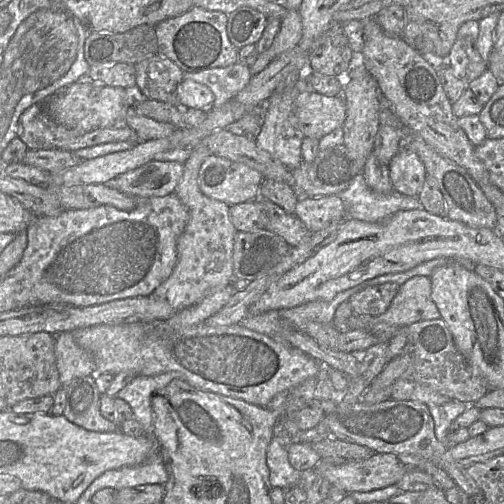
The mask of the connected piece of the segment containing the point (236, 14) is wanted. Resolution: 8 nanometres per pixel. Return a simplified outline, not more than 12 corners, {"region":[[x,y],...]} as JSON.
{"region":[[260,11],[228,14],[227,34],[238,49],[256,44],[267,25]]}

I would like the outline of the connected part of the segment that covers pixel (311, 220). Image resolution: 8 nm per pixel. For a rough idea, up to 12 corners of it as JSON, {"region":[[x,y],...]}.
{"region":[[337,195],[299,198],[294,216],[310,233],[345,217]]}

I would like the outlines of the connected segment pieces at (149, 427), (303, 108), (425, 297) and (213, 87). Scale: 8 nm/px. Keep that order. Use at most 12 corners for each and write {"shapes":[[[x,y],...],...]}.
{"shapes":[[[178,371],[136,376],[116,395],[131,406],[144,434],[153,436],[152,396]],[[304,89],[294,112],[303,136],[319,140],[344,125],[341,96]],[[429,277],[402,284],[387,311],[369,321],[405,326],[441,318]],[[239,62],[183,79],[209,87],[218,108],[233,99],[251,80]]]}

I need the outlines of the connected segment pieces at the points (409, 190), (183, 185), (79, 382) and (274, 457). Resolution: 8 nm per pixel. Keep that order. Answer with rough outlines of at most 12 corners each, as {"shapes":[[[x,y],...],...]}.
{"shapes":[[[404,146],[388,167],[394,190],[419,195],[427,172]],[[192,149],[173,193],[189,219],[151,294],[175,312],[233,281],[230,206],[198,185]],[[95,375],[76,378],[63,414],[95,432],[113,432],[116,423],[101,414]],[[275,436],[266,462],[272,487],[287,490],[302,471],[291,466],[287,447]]]}

